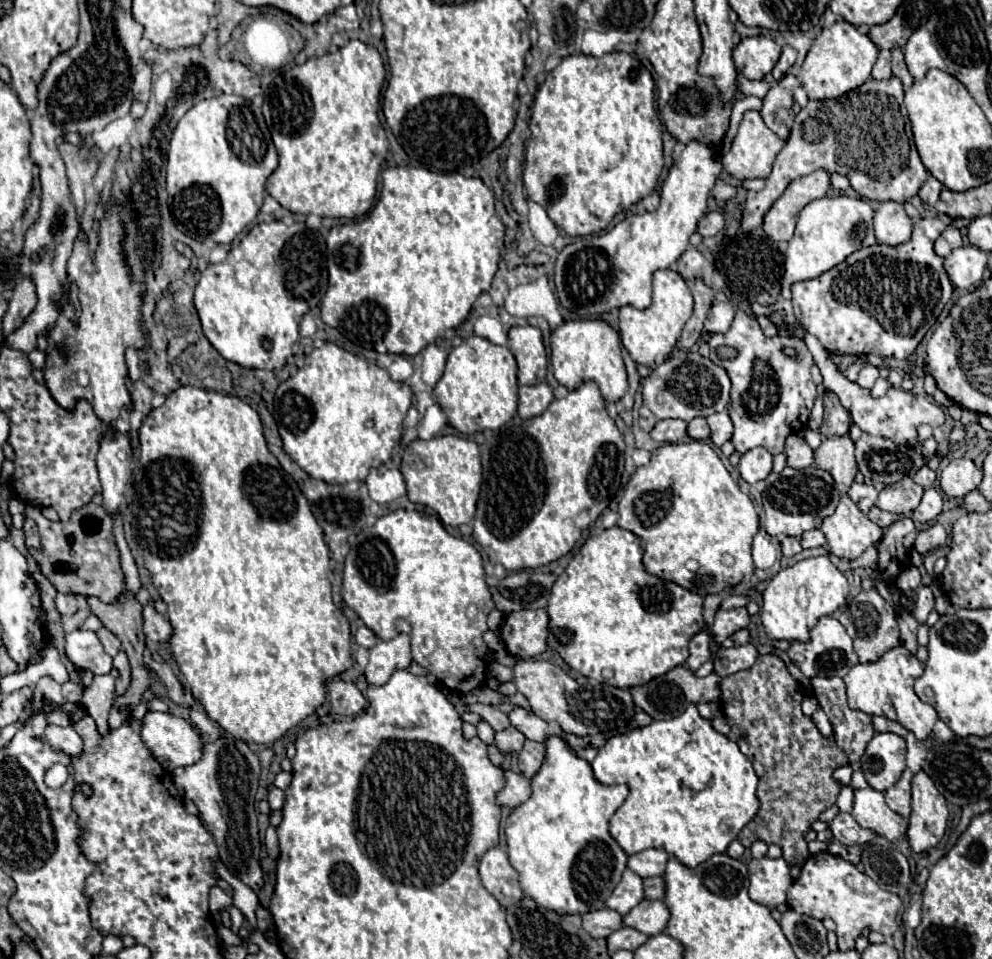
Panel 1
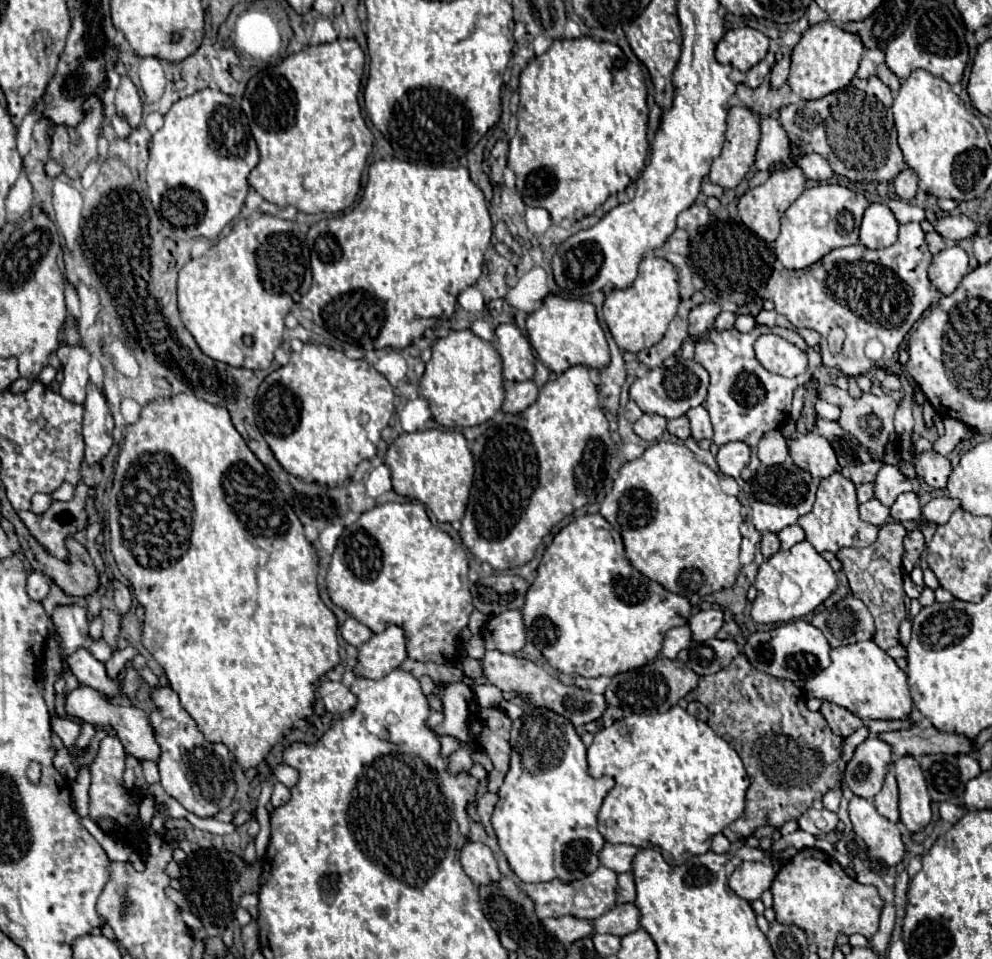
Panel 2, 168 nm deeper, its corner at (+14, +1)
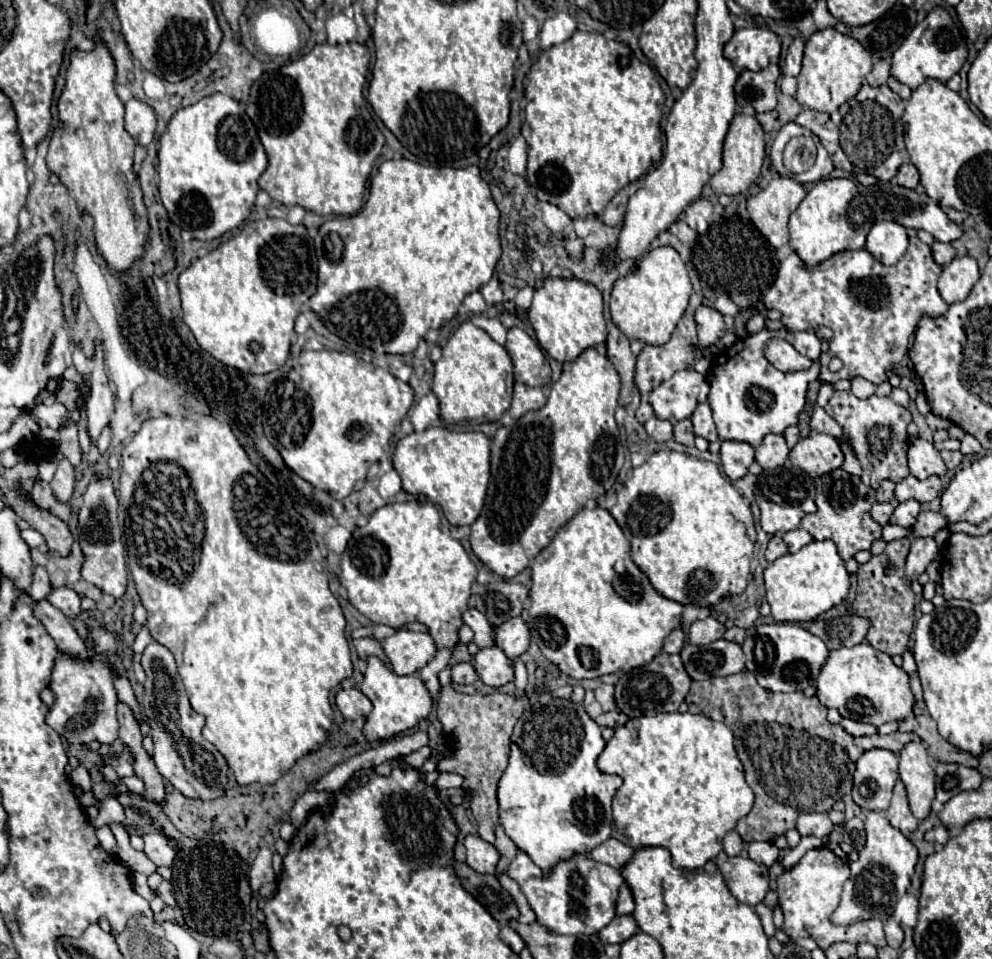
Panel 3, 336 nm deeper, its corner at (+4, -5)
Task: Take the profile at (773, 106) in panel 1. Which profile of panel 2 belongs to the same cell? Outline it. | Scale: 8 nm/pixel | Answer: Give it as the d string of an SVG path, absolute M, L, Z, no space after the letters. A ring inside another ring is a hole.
M789 57L777 61L777 65L771 69L771 87L779 89L783 83L787 83L787 75L789 75Z

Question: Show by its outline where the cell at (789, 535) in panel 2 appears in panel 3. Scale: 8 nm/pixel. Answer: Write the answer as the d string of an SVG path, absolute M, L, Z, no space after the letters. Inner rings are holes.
M793 529L793 531L789 531L789 533L783 535L783 541L787 543L787 547L789 547L791 553L797 553L801 547L805 547L807 543L811 543L813 537L805 529Z

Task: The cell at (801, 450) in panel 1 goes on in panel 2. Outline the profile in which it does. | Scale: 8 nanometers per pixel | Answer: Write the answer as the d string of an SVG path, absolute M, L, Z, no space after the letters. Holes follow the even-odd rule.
M769 431L765 433L765 437L761 437L757 453L763 465L777 465L781 461L787 461L789 457L787 439L781 435L781 431Z

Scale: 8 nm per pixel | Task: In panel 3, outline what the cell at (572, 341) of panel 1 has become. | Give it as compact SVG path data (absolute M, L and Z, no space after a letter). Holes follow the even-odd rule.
M545 277L541 287L537 287L533 293L529 323L533 325L543 351L559 363L575 361L581 351L605 343L607 337L601 291L593 283L575 277Z

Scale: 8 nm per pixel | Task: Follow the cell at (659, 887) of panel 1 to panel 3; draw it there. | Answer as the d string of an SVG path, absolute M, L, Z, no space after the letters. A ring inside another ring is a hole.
M627 885L619 887L619 897L617 897L617 915L629 915L633 911L635 903L633 903L633 895L629 891Z

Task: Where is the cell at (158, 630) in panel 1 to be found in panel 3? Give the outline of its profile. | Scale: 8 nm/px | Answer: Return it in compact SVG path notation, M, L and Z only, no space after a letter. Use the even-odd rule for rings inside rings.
M93 475L87 491L83 493L83 505L77 511L77 541L83 551L81 577L99 587L103 593L121 597L127 585L125 547L121 541L121 527L117 521L117 497L113 481L107 475Z

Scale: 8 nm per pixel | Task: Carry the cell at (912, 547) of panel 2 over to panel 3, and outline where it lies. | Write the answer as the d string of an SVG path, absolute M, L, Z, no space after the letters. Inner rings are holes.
M931 537L913 539L911 551L907 557L907 577L909 581L917 581L917 577L929 567L929 563L937 555L937 543Z

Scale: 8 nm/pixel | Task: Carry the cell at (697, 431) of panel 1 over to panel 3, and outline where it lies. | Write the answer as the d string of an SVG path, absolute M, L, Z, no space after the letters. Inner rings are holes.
M681 419L673 425L673 435L675 435L675 441L683 443L685 447L693 447L693 425L691 425L691 419Z

